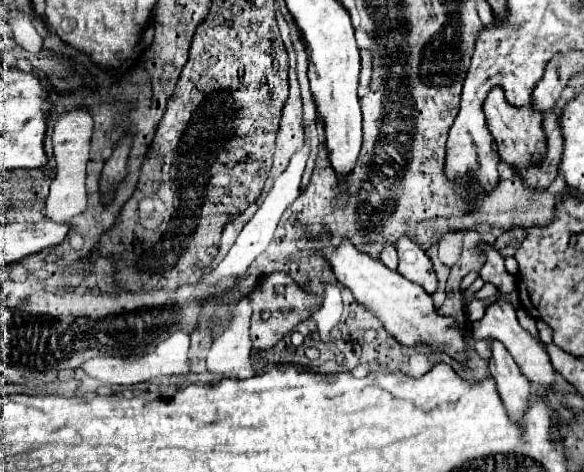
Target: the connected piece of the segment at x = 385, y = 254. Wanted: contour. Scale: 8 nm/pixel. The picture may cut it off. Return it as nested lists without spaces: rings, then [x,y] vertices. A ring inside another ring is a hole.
[[[385,244],[383,252],[381,252],[381,260],[387,268],[397,272],[397,252],[395,252],[395,248],[391,248],[391,244]]]

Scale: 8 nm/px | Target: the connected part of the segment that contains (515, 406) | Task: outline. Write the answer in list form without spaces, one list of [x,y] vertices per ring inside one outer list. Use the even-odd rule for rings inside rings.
[[[493,340],[491,350],[493,356],[489,360],[489,370],[497,382],[499,396],[507,408],[509,418],[517,424],[523,424],[523,414],[531,402],[531,384],[521,374],[519,366],[501,342]]]

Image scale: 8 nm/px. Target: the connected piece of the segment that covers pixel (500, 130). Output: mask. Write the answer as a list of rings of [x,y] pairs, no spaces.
[[[493,88],[483,104],[485,116],[487,116],[487,126],[495,138],[497,144],[497,152],[501,156],[503,162],[507,162],[515,172],[523,172],[523,166],[527,166],[527,162],[539,162],[539,158],[543,158],[543,150],[545,150],[545,132],[543,132],[543,116],[539,112],[535,112],[531,106],[527,108],[515,108],[511,106],[501,88]]]

